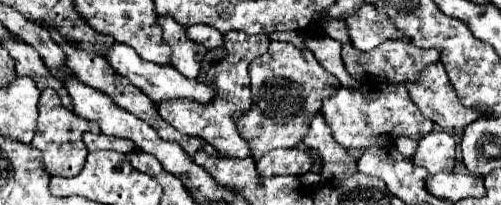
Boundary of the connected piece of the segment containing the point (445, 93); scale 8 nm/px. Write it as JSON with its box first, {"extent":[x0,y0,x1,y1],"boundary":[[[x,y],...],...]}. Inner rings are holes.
{"extent":[406,62,482,128],"boundary":[[[442,62],[430,64],[420,74],[420,80],[414,84],[406,82],[406,88],[422,116],[440,128],[466,128],[482,116],[478,110],[470,110],[458,102]]]}

